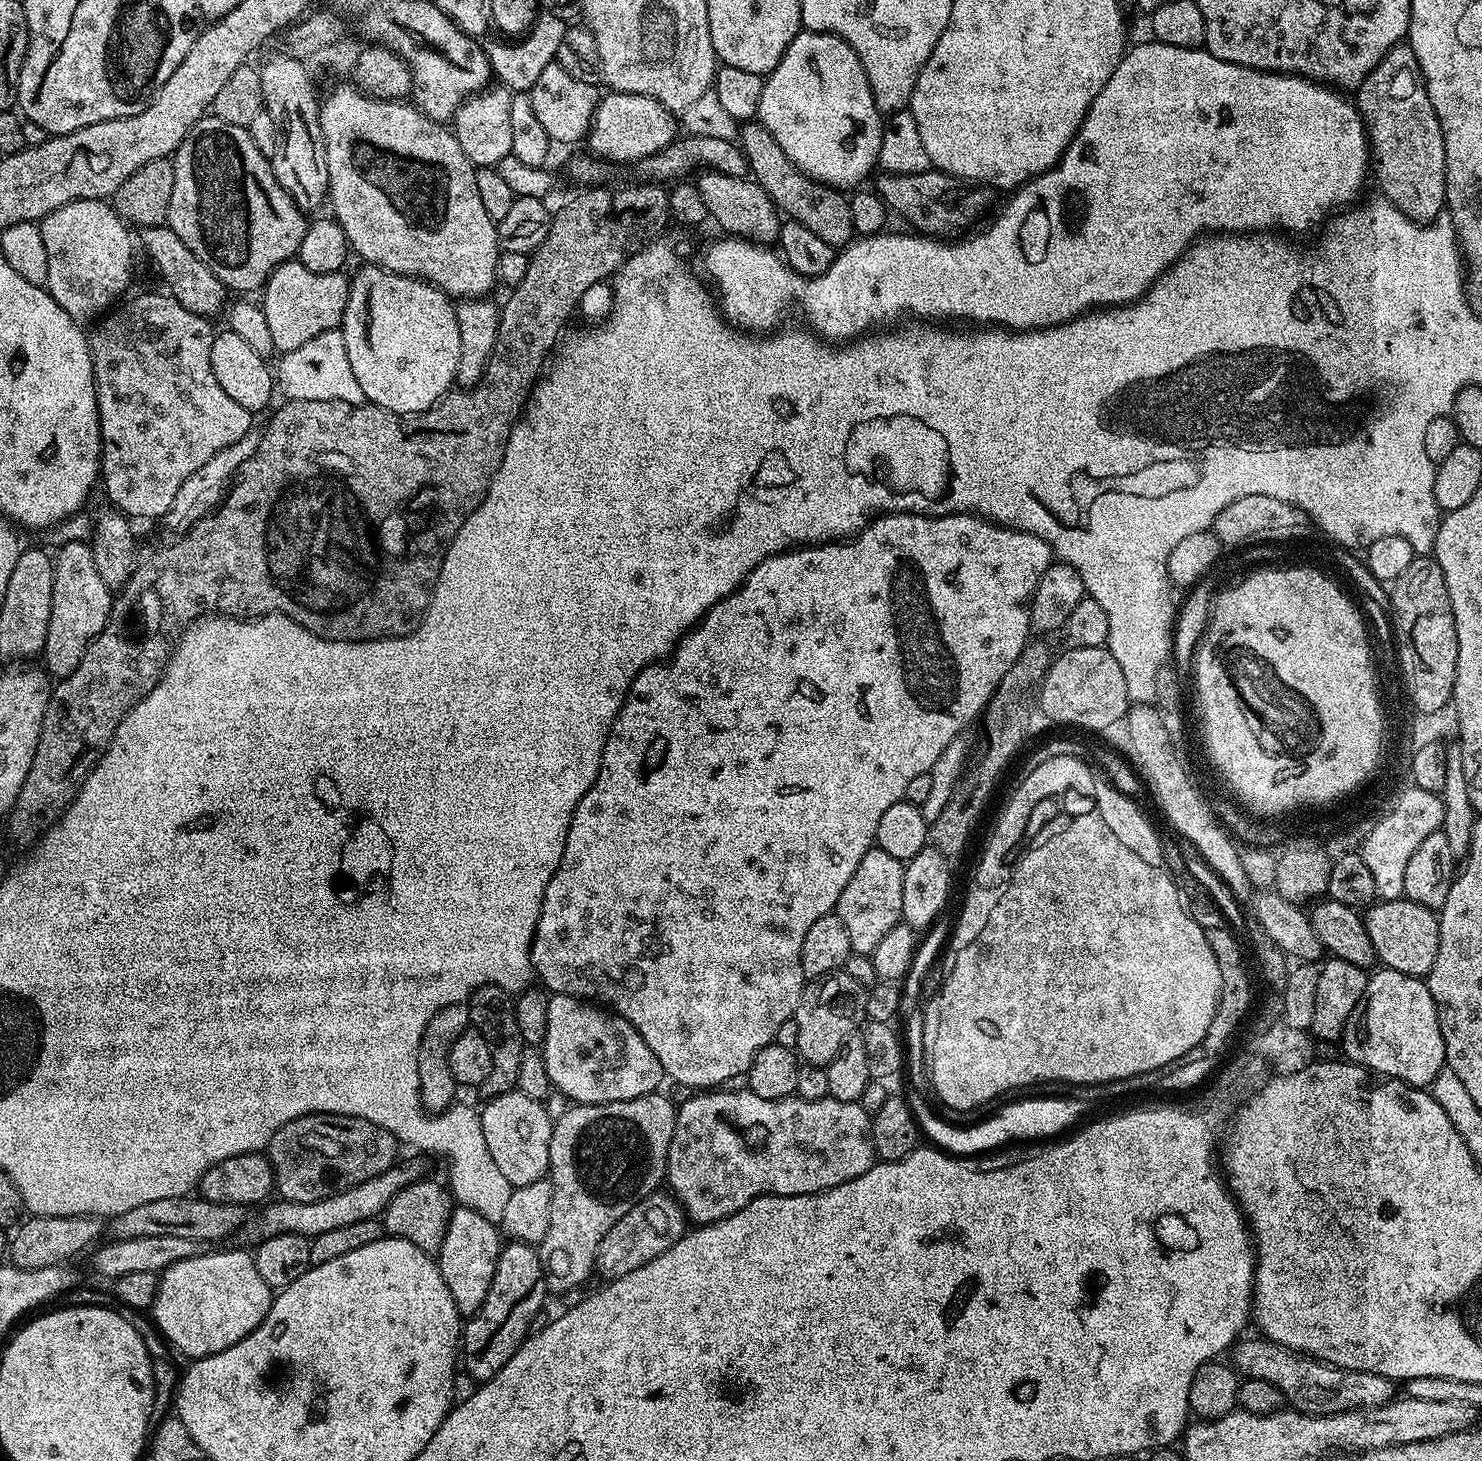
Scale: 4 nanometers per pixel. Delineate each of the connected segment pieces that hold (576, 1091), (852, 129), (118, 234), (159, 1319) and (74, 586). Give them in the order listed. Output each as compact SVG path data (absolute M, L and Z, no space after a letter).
M556 994L549 999L549 1020L546 1022L542 1055L546 1062L546 1074L553 1089L559 1095L567 1096L573 1105L609 1104L630 1098L642 1098L657 1091L661 1087L659 1084L665 1083L666 1080L658 1058L654 1058L654 1050L646 1046L642 1034L638 1034L638 1030L634 1030L630 1022L576 996Z
M802 30L794 42L790 42L778 66L764 80L756 116L758 123L770 130L774 142L782 146L782 154L786 154L798 170L820 184L841 190L855 189L863 185L860 183L868 175L873 175L872 167L875 169L880 163L885 121L874 102L874 94L858 54L854 54L852 47L841 36L832 32Z
M75 200L54 210L39 225L50 258L48 291L70 318L99 321L121 299L132 280L134 236L128 233L129 225L104 200Z
M208 1250L208 1253L197 1254L186 1258L182 1262L174 1262L174 1266L170 1266L165 1272L159 1273L160 1285L156 1291L156 1297L150 1309L150 1315L156 1319L156 1324L160 1327L162 1335L168 1339L167 1343L171 1346L178 1347L182 1350L187 1358L199 1358L201 1356L209 1356L210 1354L218 1354L222 1350L226 1350L230 1346L234 1346L242 1338L246 1338L246 1334L250 1334L263 1320L270 1310L274 1299L274 1289L262 1279L262 1274L258 1274L258 1266L254 1259L253 1253L248 1252L212 1252L216 1250Z
M75 540L59 545L57 552L60 553L55 553L54 556L54 594L42 664L53 677L63 678L69 676L82 662L86 650L92 645L92 640L106 626L112 613L114 592L98 575L91 543Z

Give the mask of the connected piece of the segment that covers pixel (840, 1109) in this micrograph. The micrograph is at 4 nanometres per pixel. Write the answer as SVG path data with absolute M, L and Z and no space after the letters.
M704 1090L699 1094L692 1094L688 1101L682 1103L676 1110L676 1125L674 1126L674 1138L668 1147L668 1171L666 1173L666 1184L671 1195L676 1197L677 1202L684 1207L684 1215L693 1225L713 1224L738 1210L742 1210L751 1200L759 1196L807 1196L819 1194L833 1188L842 1186L846 1182L856 1180L867 1168L874 1163L872 1150L872 1138L870 1135L870 1113L862 1110L859 1102L838 1102L834 1099L826 1100L802 1100L789 1098L782 1100L771 1100L760 1098L757 1094L745 1090L743 1092L729 1092L727 1090Z

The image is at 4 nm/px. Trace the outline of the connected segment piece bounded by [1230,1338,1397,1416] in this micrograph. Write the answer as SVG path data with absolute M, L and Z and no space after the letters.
M1267 1338L1241 1339L1231 1349L1230 1360L1247 1378L1262 1378L1274 1382L1282 1390L1285 1401L1297 1412L1311 1412L1314 1416L1329 1416L1355 1408L1377 1408L1389 1404L1397 1395L1397 1385L1385 1376L1369 1372L1355 1372L1313 1360Z

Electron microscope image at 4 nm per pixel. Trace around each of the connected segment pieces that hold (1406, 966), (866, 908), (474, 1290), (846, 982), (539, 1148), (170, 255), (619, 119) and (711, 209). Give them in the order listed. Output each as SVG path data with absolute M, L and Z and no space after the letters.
M1403 898L1380 900L1363 913L1363 918L1366 930L1370 934L1370 942L1374 942L1377 961L1383 967L1393 968L1407 976L1427 977L1428 971L1434 966L1434 958L1438 958L1438 942L1440 941L1440 917L1433 909Z
M874 846L864 855L862 862L858 862L858 870L854 870L854 878L846 882L846 890L842 890L842 898L838 898L834 909L834 914L840 919L842 926L846 926L846 934L850 937L853 953L871 954L874 946L878 946L878 942L882 942L882 938L886 938L886 934L890 934L890 930L894 930L894 926L901 923L903 881L904 864L898 858L890 858L886 850Z
M463 1206L453 1207L446 1234L442 1238L438 1263L442 1282L446 1282L446 1290L450 1290L450 1298L454 1298L454 1306L458 1306L461 1317L473 1316L482 1302L486 1302L490 1282L494 1282L494 1270L498 1266L501 1247L502 1232L497 1225L482 1218L478 1210Z
M848 970L831 972L828 976L817 976L805 983L795 1015L798 1022L795 1051L803 1063L826 1066L844 1049L844 1045L853 1039L855 1032L852 1031L855 1030L856 1023L858 1028L864 1016L865 995L865 985L860 985Z
M519 1090L503 1092L500 1096L493 1096L487 1101L485 1108L479 1109L482 1122L482 1135L486 1137L486 1147L490 1150L490 1158L494 1158L494 1166L510 1182L513 1188L530 1186L530 1182L538 1182L549 1175L550 1138L552 1137L553 1119L549 1109L541 1101L526 1098Z
M167 226L159 228L145 228L139 233L138 240L144 243L144 248L148 251L153 262L160 267L160 276L164 279L163 287L176 299L199 316L216 318L216 315L223 313L226 308L226 289L221 280L209 270L200 259L192 253L190 246L174 234L174 230Z
M609 91L601 95L592 127L586 137L587 151L599 161L636 166L648 156L663 150L678 136L678 120L662 102L642 94Z
M704 170L694 180L698 194L702 194L702 202L706 202L706 210L711 223L721 228L721 233L732 238L751 240L754 244L765 246L775 245L779 238L782 223L781 213L766 194L761 184L752 178L734 178L726 174L718 174L711 170Z

